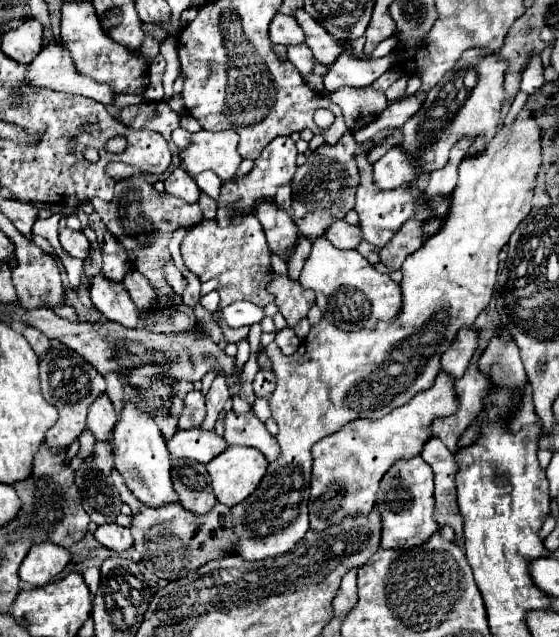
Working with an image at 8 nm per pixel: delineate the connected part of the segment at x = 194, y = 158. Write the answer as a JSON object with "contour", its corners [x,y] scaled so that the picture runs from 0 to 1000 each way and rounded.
{"contour":[[[417,204],[349,207],[342,226],[320,235],[320,248],[338,276],[349,279],[352,273],[377,267],[395,276],[395,283],[413,283],[435,251],[424,239],[424,207]]]}

